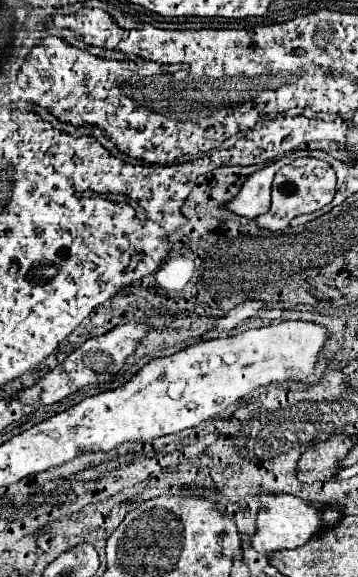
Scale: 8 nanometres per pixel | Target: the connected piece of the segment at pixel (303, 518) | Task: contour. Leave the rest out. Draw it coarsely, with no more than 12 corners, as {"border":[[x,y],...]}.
{"border":[[261,494],[253,548],[307,544],[321,512],[299,496]]}

